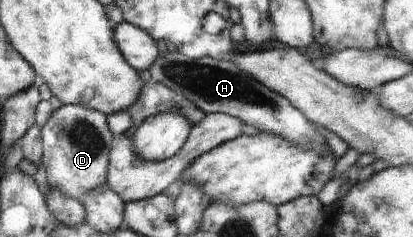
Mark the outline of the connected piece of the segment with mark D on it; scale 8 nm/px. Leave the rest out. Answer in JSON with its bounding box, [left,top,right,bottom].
[40,104,113,203]

